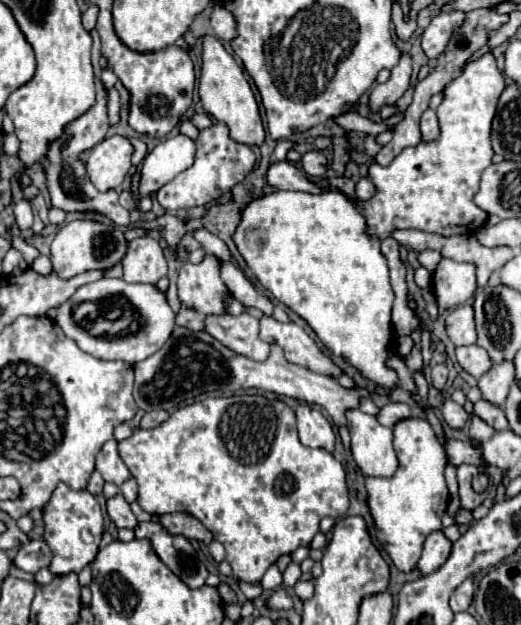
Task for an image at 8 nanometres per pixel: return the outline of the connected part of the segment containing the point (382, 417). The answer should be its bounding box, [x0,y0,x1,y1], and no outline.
[375,401,425,427]

